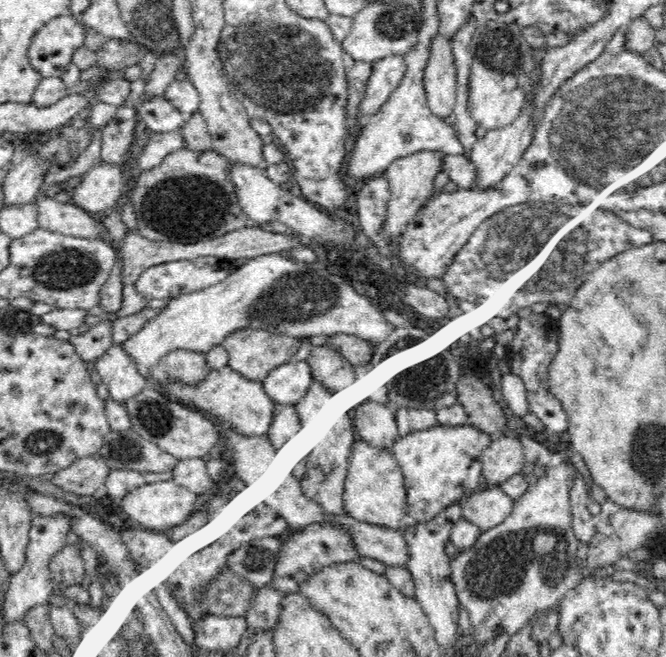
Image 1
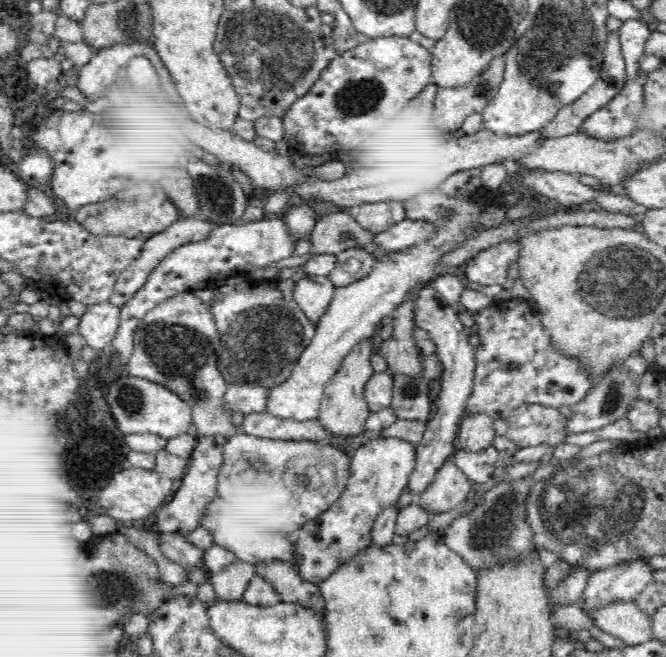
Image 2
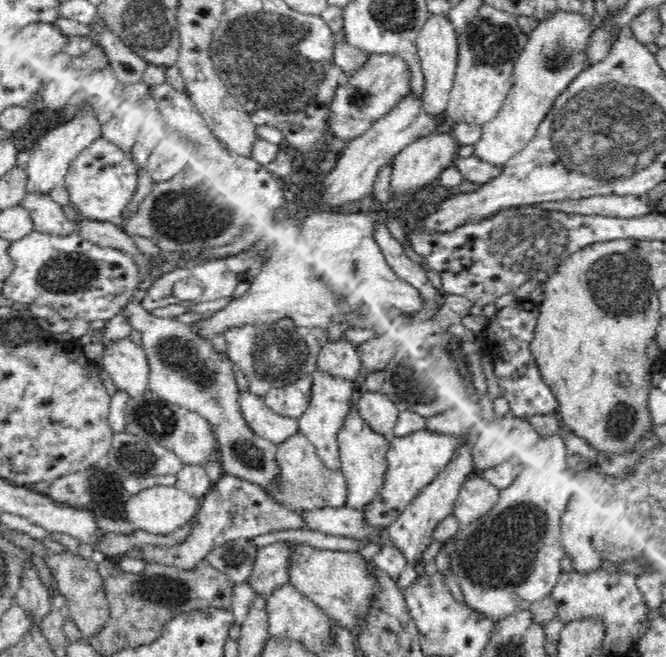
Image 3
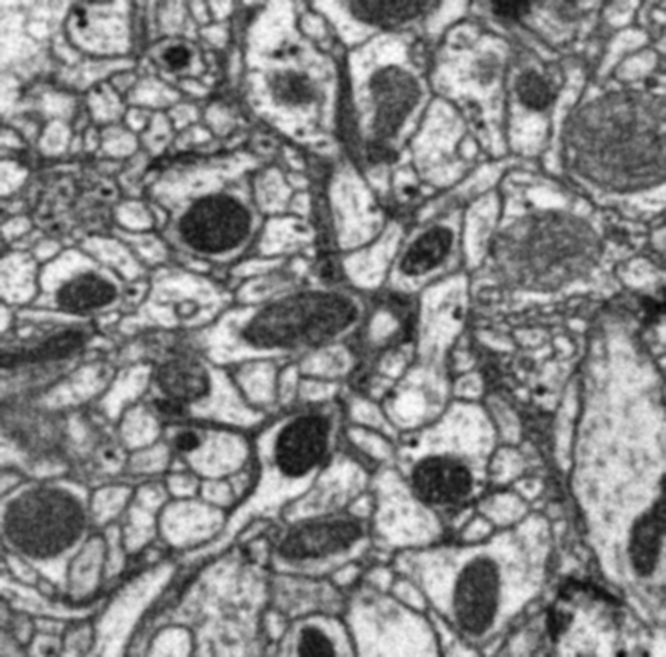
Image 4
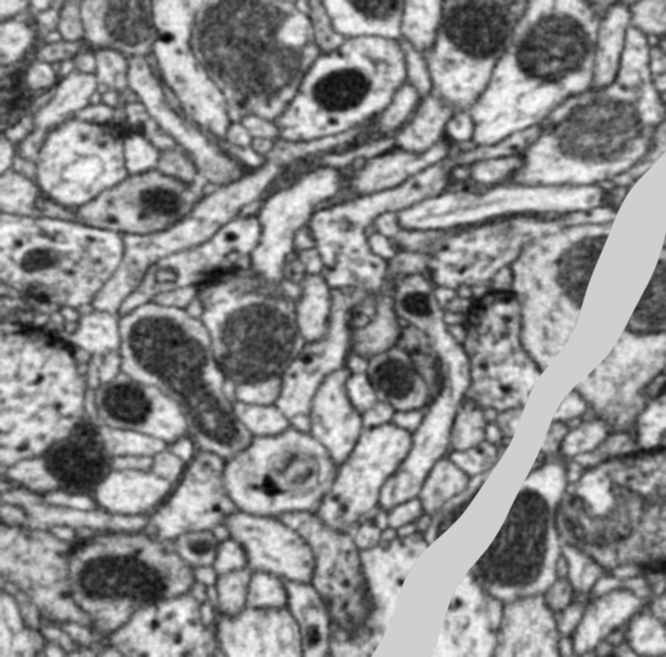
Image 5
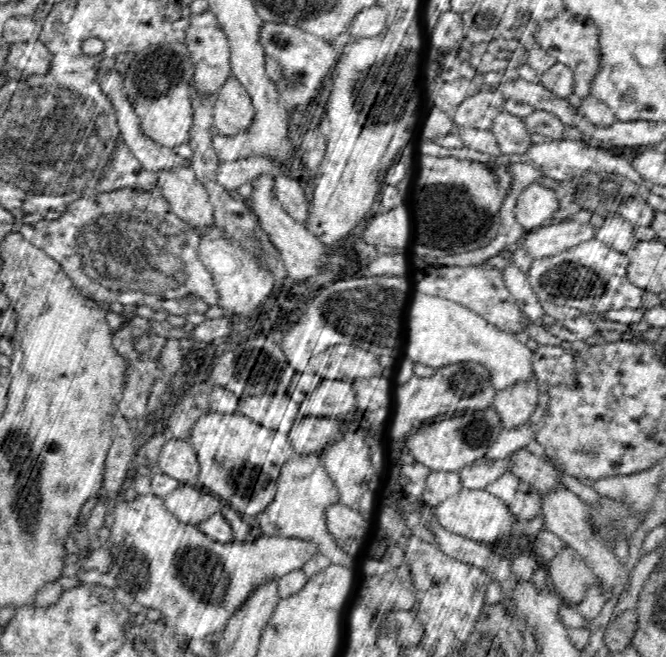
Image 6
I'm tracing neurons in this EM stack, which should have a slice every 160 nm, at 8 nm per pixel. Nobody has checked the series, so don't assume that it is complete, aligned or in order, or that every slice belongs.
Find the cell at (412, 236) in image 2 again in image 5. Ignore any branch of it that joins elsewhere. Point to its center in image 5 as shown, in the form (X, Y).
(452, 210)

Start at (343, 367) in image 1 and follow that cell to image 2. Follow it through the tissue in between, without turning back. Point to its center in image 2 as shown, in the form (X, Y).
(313, 294)

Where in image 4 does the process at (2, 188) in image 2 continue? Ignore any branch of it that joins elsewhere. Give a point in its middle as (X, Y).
(110, 252)

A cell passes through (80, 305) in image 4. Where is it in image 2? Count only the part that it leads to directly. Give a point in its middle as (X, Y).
(61, 257)

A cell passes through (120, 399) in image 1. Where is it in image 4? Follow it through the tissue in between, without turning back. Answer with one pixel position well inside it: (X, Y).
(140, 429)

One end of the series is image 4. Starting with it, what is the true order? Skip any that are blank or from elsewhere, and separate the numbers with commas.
4, 6, 1, 3, 5, 2

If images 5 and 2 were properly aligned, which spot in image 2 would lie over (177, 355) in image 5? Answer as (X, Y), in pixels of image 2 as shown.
(187, 360)

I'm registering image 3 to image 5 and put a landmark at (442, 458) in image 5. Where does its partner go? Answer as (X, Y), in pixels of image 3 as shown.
(464, 470)

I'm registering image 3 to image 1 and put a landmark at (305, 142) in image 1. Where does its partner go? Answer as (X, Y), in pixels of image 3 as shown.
(307, 146)

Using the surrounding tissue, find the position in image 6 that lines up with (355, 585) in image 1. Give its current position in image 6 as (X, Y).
(343, 578)

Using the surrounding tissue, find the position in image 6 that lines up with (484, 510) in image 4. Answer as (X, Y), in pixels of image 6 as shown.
(196, 513)

